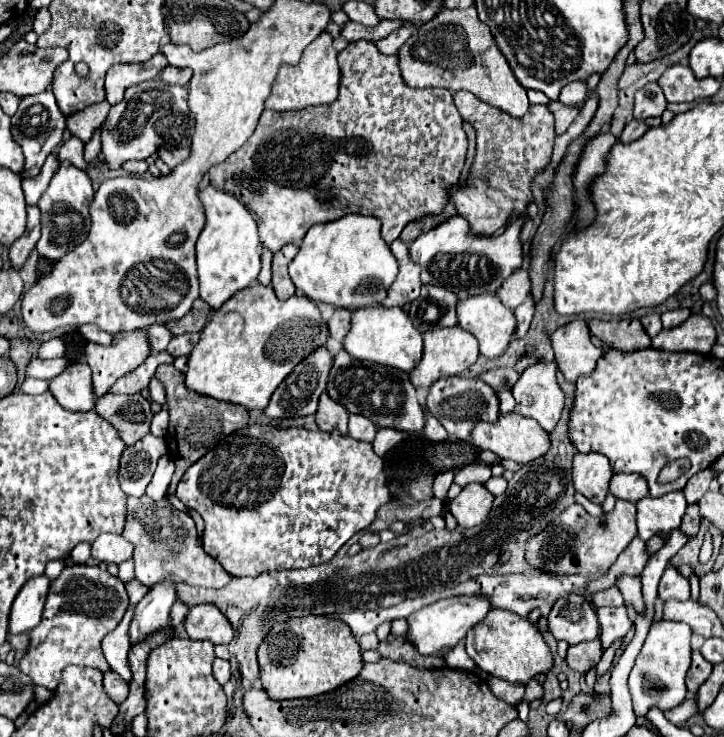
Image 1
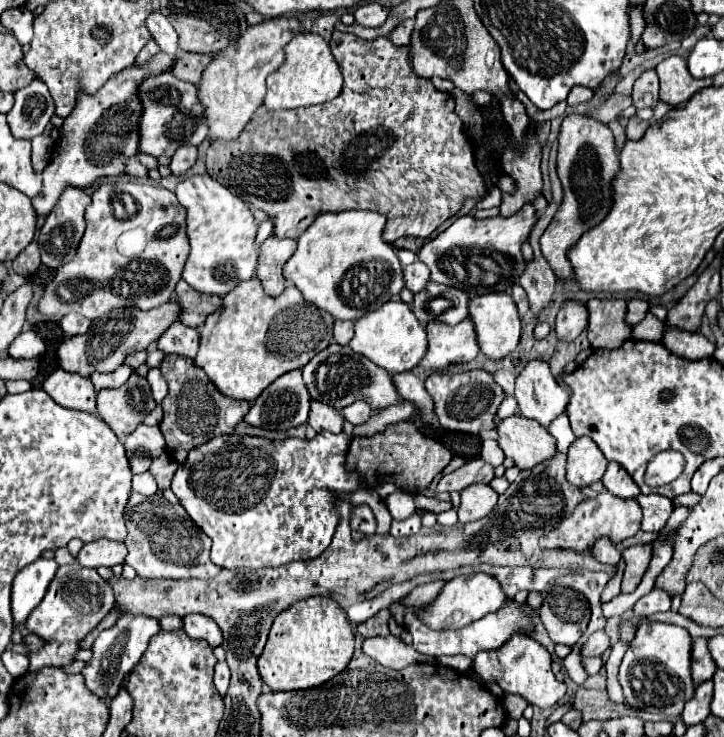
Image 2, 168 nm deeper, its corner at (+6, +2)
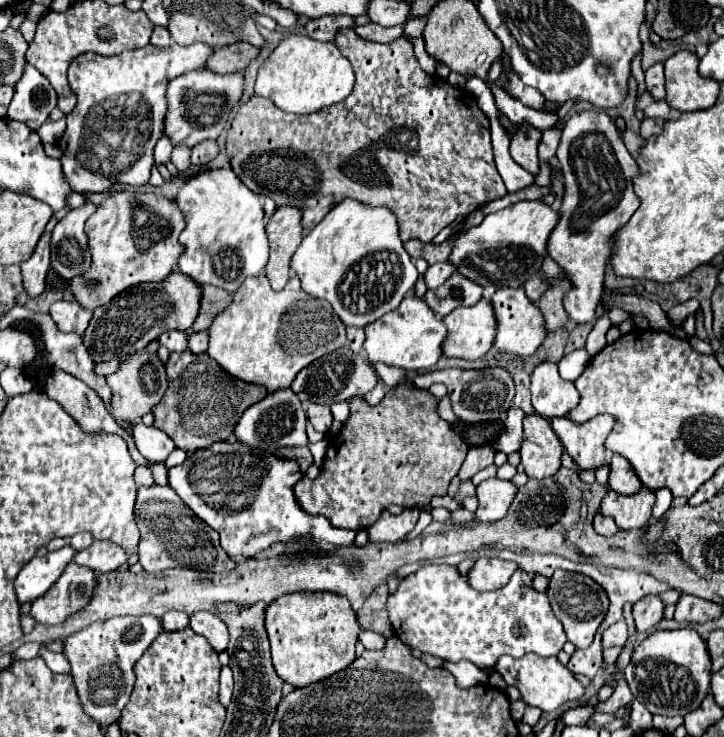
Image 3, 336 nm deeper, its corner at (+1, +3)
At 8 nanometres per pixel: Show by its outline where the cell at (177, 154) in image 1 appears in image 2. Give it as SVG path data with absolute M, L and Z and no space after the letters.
M181 146L175 154L173 160L169 164L169 168L173 170L173 174L185 174L197 160L197 146Z

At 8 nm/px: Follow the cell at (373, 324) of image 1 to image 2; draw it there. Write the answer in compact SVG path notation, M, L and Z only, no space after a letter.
M397 300L387 302L373 314L365 314L365 318L359 318L355 322L355 336L349 346L351 350L369 358L373 364L385 368L389 374L399 374L413 370L423 360L423 356L427 354L427 332L423 324L415 318L409 304Z

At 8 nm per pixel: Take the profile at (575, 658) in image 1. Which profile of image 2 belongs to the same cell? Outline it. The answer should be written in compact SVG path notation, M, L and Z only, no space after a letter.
M605 630L593 632L587 640L587 644L583 646L583 656L601 656L601 654L605 654L605 650L609 646L611 646L611 642L609 642L609 636L605 634Z

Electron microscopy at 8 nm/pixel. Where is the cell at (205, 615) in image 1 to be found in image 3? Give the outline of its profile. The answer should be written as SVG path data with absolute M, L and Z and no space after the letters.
M198 611L198 613L190 615L190 627L198 635L204 635L208 639L208 643L216 651L224 651L226 649L226 645L228 645L228 629L226 629L224 621L218 619L214 613Z

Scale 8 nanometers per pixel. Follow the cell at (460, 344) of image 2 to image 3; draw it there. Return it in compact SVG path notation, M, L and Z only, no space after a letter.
M478 301L472 307L458 307L442 319L448 337L442 343L444 357L480 359L494 343L494 311L490 301Z

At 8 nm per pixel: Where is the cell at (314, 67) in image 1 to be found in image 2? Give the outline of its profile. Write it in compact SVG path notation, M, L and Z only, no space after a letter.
M313 32L295 34L289 46L285 46L285 62L267 76L267 94L263 104L269 110L289 110L299 106L323 104L339 96L343 86L343 76L333 60L329 44Z

